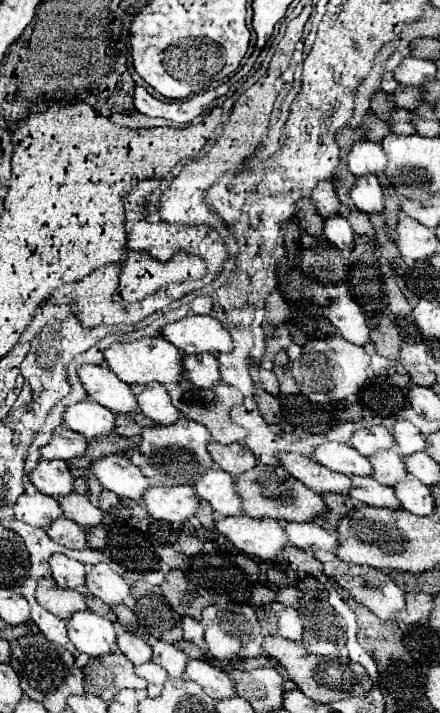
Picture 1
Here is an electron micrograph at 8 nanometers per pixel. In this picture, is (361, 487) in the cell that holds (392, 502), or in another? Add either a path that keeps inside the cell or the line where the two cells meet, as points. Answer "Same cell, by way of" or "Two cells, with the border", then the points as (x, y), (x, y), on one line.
Same cell, by way of (375, 491)

